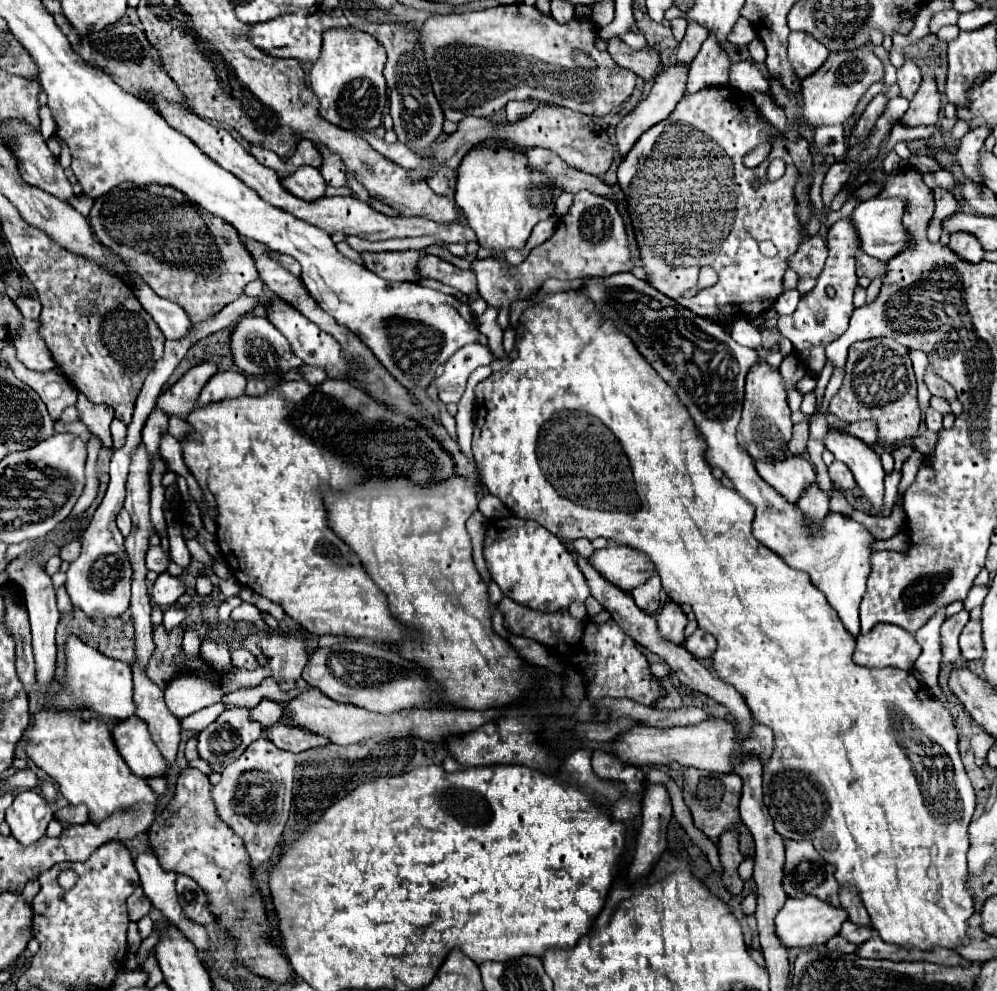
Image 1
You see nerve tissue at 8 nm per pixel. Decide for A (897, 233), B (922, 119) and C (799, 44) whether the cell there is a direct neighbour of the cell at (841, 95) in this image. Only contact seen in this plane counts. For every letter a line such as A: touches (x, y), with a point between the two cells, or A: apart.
A: apart
B: apart
C: touches (817, 68)

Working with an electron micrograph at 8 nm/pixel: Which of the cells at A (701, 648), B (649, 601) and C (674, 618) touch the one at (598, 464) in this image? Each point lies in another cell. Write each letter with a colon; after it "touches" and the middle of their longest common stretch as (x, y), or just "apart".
A: touches (713, 637)
B: touches (660, 580)
C: touches (674, 601)

